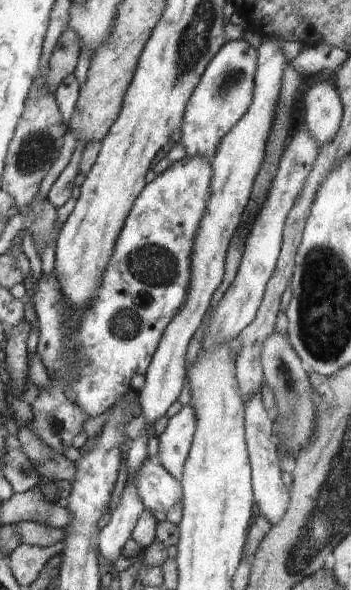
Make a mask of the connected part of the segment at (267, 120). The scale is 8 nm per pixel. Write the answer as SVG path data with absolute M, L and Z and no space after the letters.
M276 35L262 36L258 49L252 104L236 126L229 130L229 133L225 134L225 137L219 142L214 158L210 162L214 176L209 190L207 213L201 220L192 247L192 278L188 289L188 300L185 307L165 328L153 361L144 375L145 388L138 393L142 415L152 430L154 430L157 420L167 413L169 407L177 401L181 394L188 374L185 368L187 348L211 306L215 290L224 278L229 244L241 222L250 200L253 184L266 156L267 142L274 125L282 88L283 71L288 64L283 48L281 48L281 41L282 39Z

